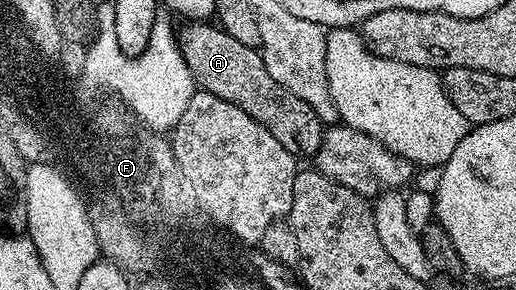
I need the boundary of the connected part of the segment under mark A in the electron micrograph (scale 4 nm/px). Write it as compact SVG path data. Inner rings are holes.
M188 23L185 26L178 33L181 55L189 65L195 84L203 92L218 95L226 99L226 103L234 103L234 107L242 107L242 111L262 123L262 127L266 127L270 135L286 147L286 151L294 155L315 155L319 151L322 134L319 115L310 103L306 103L306 99L298 99L294 91L286 91L286 87L282 87L282 83L266 71L259 48L238 43L234 35L216 23Z

